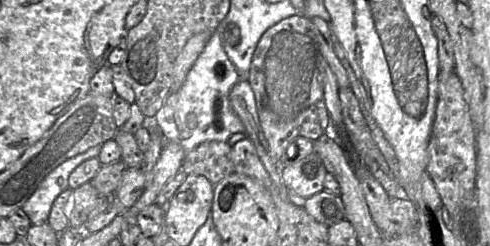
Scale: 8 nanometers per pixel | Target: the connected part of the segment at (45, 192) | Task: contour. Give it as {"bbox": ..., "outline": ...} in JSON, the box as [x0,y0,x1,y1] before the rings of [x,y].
{"bbox":[21,146,101,225],"outline":[[[94,146],[54,169],[38,186],[33,195],[21,207],[32,225],[47,223],[55,199],[68,188],[68,179],[72,171],[81,163],[97,158],[101,146]]]}

